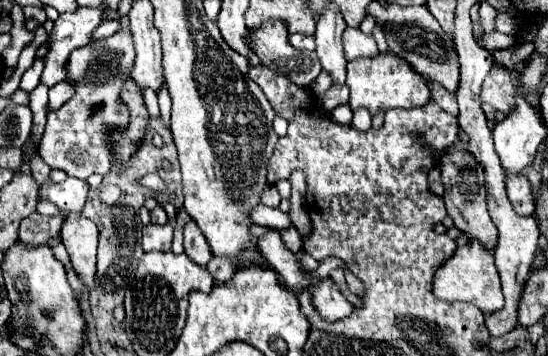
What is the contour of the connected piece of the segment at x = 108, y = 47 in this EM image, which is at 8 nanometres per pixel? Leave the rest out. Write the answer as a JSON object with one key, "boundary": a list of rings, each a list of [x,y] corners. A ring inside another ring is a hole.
{"boundary":[[[122,17],[120,23],[122,29],[112,37],[88,43],[86,47],[76,49],[70,55],[68,83],[76,87],[76,95],[58,111],[48,113],[46,131],[42,135],[38,151],[42,151],[42,159],[52,169],[62,169],[68,177],[88,179],[94,173],[106,175],[112,167],[106,141],[108,127],[128,125],[130,113],[126,105],[120,101],[120,87],[124,83],[124,77],[132,71],[134,45],[128,29],[128,17]]]}

